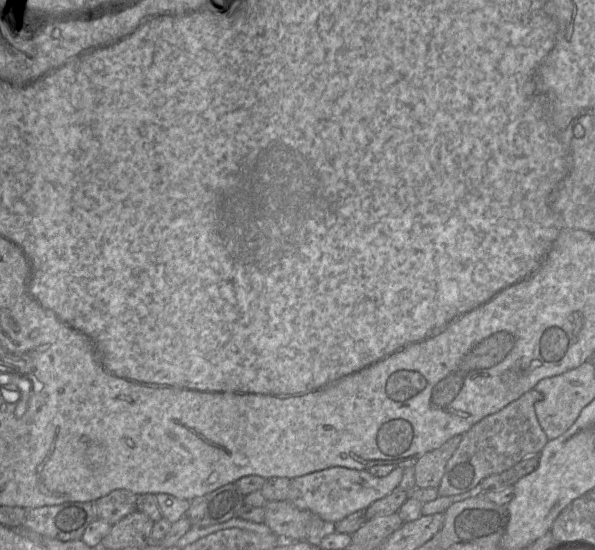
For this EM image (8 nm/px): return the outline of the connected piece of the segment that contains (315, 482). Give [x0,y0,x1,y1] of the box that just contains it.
[286,466,403,526]

